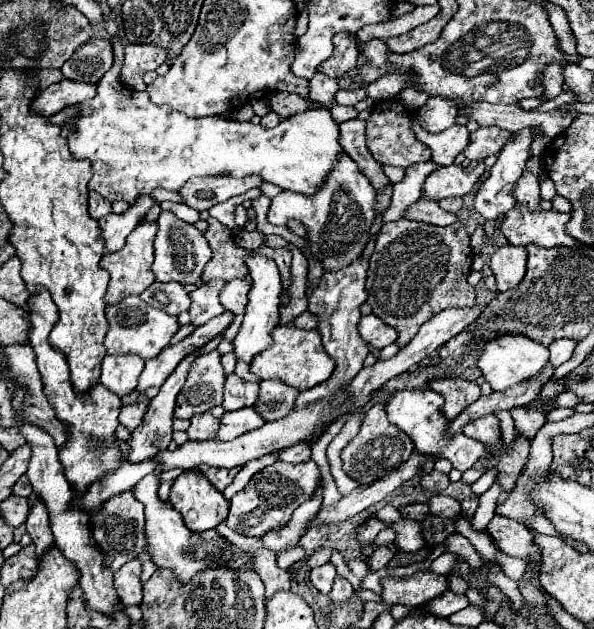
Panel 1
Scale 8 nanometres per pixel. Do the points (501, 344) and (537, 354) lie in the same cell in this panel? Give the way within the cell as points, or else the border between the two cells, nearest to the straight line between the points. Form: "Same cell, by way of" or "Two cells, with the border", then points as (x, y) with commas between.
Same cell, by way of (519, 347)

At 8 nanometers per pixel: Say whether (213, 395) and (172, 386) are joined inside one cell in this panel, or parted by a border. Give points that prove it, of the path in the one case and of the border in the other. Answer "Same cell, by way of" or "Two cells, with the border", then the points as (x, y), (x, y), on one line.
Two cells, with the border (174, 418), (173, 411), (176, 405), (176, 398), (179, 391), (181, 391), (182, 384), (185, 384), (191, 363), (199, 355), (214, 351), (217, 348)

